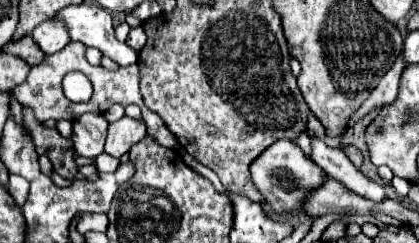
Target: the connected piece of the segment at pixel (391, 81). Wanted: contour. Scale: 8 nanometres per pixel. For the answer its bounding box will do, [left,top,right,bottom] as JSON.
[345,56,403,128]

